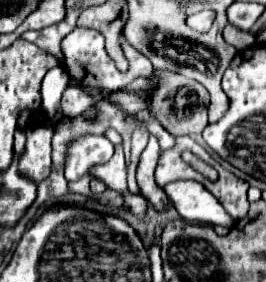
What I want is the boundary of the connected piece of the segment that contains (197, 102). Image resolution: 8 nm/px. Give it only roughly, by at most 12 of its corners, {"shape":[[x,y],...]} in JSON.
{"shape":[[162,76],[152,116],[172,134],[208,124],[208,90],[186,76]]}

